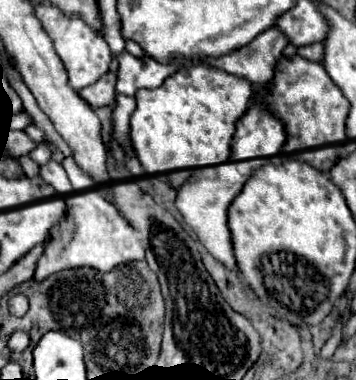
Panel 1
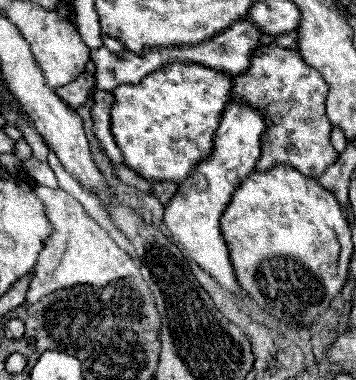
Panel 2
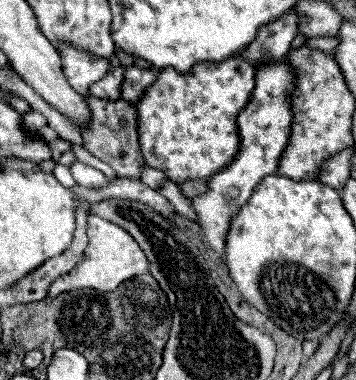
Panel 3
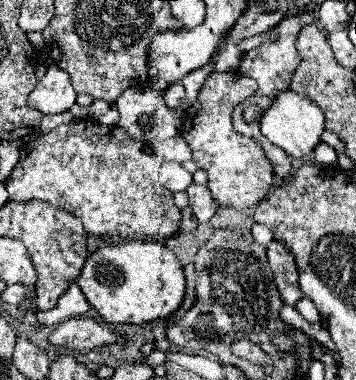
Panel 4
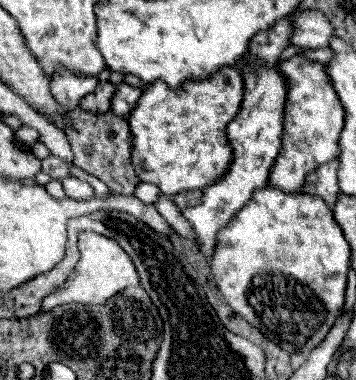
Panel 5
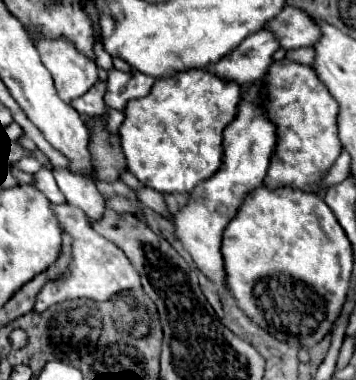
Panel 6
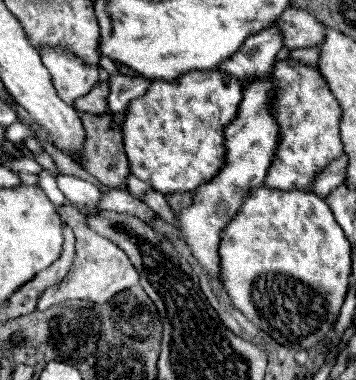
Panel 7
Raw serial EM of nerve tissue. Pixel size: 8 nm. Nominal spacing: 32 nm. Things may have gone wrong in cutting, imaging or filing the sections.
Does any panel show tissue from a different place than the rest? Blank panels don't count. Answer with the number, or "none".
4

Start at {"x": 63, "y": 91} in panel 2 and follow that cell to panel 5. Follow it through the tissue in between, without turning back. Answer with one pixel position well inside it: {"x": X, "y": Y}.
{"x": 100, "y": 101}

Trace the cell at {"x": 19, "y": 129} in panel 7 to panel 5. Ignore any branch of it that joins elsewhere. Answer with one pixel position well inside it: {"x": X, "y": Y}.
{"x": 26, "y": 135}

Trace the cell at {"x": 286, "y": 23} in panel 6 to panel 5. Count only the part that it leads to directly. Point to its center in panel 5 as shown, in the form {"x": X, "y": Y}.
{"x": 312, "y": 28}

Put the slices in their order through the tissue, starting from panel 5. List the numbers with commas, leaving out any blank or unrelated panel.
5, 3, 7, 6, 1, 2

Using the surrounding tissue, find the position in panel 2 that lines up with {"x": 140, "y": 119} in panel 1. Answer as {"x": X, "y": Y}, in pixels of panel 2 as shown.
{"x": 122, "y": 116}

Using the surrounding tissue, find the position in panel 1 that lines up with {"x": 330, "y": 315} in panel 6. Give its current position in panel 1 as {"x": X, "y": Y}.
{"x": 332, "y": 297}

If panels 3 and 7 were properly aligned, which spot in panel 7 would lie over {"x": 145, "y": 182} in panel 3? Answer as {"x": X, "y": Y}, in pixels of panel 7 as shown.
{"x": 134, "y": 195}

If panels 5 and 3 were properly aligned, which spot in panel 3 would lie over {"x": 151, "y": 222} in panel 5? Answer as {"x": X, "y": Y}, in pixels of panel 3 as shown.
{"x": 161, "y": 209}

